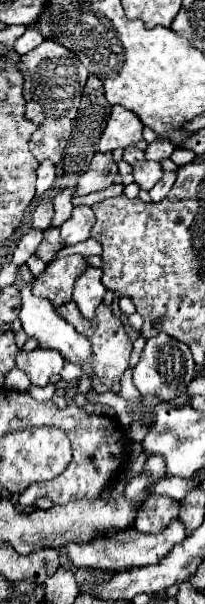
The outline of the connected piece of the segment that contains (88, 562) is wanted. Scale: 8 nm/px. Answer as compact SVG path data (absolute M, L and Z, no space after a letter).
M175 519L163 533L159 535L145 535L139 533L135 529L129 531L121 531L117 533L113 539L95 539L93 543L67 543L65 555L67 555L67 563L73 569L127 569L127 567L143 567L143 565L153 565L157 561L161 561L171 549L173 545L181 543L185 539L185 529L181 525L179 519Z

